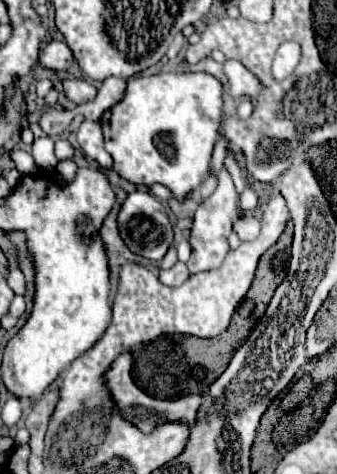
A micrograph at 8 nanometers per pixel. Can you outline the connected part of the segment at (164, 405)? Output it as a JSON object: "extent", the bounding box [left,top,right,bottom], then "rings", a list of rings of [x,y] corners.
{"extent":[104,351,202,433],"rings":[[[122,351],[114,363],[108,367],[108,371],[104,373],[104,383],[108,387],[110,397],[114,399],[122,419],[134,423],[142,433],[152,433],[156,429],[156,425],[164,425],[164,423],[186,423],[188,427],[192,427],[196,423],[196,413],[202,405],[202,395],[188,395],[188,397],[180,397],[180,399],[154,399],[150,395],[146,395],[144,391],[140,391],[134,381],[130,379],[132,371],[132,353],[130,351]]]}

